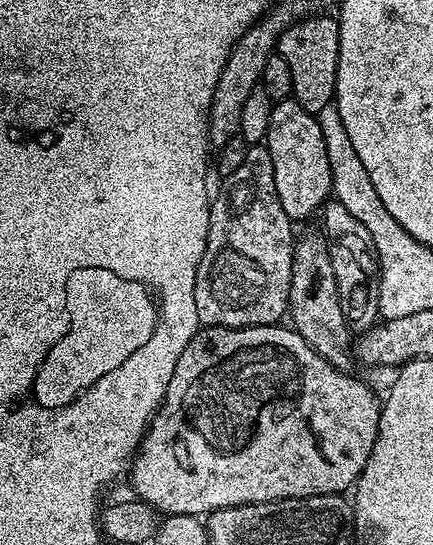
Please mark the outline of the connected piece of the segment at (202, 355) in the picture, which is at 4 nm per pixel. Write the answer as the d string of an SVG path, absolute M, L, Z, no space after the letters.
M268 325L265 327L203 327L189 345L185 345L185 353L177 357L177 369L173 369L173 377L169 377L169 389L165 393L163 403L155 412L144 435L135 458L131 460L129 480L135 486L134 493L148 506L164 516L198 515L206 517L212 511L233 505L249 505L250 503L272 503L278 499L308 499L318 495L337 495L354 488L359 474L369 461L369 453L373 449L375 439L379 435L380 396L371 392L367 383L354 379L354 374L339 371L325 357L317 354L290 326Z

